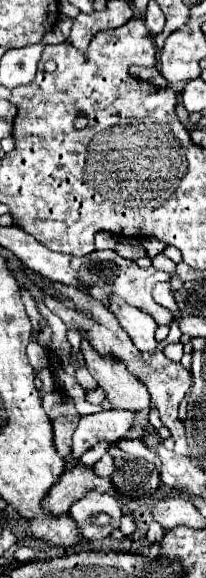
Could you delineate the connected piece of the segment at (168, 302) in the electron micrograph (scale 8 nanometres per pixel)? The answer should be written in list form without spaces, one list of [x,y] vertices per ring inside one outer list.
[[[159,282],[156,284],[152,295],[154,300],[163,307],[176,312],[181,312],[172,293],[170,282]]]

